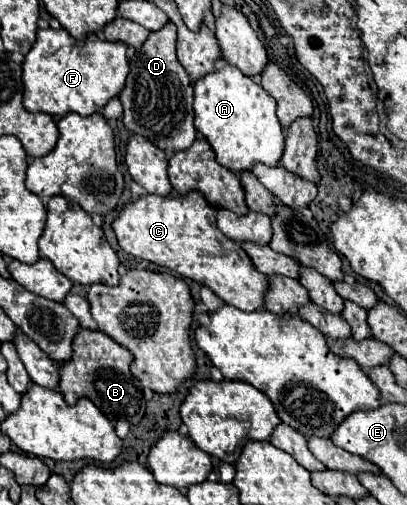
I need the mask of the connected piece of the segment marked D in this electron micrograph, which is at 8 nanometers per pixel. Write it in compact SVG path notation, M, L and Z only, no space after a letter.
M173 23L149 33L143 47L131 57L131 75L127 77L127 87L119 95L125 113L125 127L131 133L149 139L169 157L191 147L197 135L193 127L193 83L187 79L187 71L183 71L177 61L175 41L177 29Z

